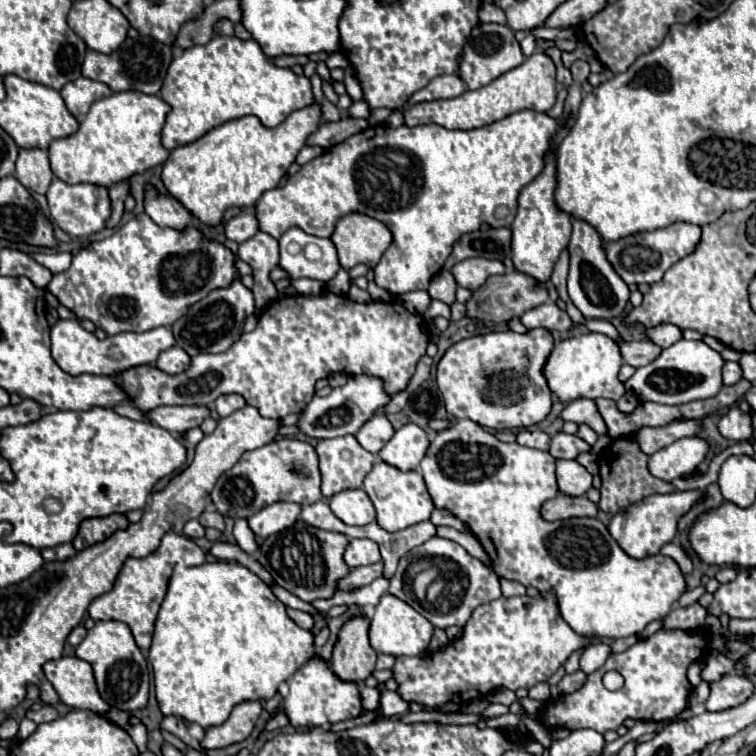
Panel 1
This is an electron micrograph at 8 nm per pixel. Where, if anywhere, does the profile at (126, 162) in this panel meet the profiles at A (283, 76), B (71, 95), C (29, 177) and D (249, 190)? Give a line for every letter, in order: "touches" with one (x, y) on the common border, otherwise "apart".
A: touches (164, 122)
B: touches (92, 103)
C: touches (49, 164)
D: touches (166, 159)

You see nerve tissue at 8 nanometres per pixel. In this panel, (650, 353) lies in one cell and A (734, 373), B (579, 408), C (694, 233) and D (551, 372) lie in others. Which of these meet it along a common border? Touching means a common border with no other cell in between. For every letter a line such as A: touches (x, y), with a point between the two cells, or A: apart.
A: apart
B: apart
C: apart
D: touches (619, 353)

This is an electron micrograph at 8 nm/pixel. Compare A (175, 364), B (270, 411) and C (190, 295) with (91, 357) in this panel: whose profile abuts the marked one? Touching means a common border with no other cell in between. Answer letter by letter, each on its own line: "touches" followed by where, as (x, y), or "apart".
A: touches (162, 351)
B: touches (132, 366)
C: touches (139, 331)

